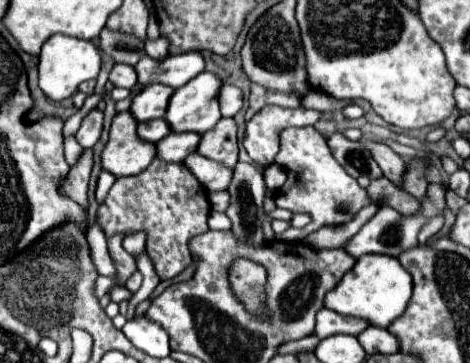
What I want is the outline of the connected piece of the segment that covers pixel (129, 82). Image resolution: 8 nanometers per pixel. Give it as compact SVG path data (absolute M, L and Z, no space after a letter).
M114 65L110 71L110 81L116 87L132 89L136 85L136 71L134 67L128 67L128 65Z

